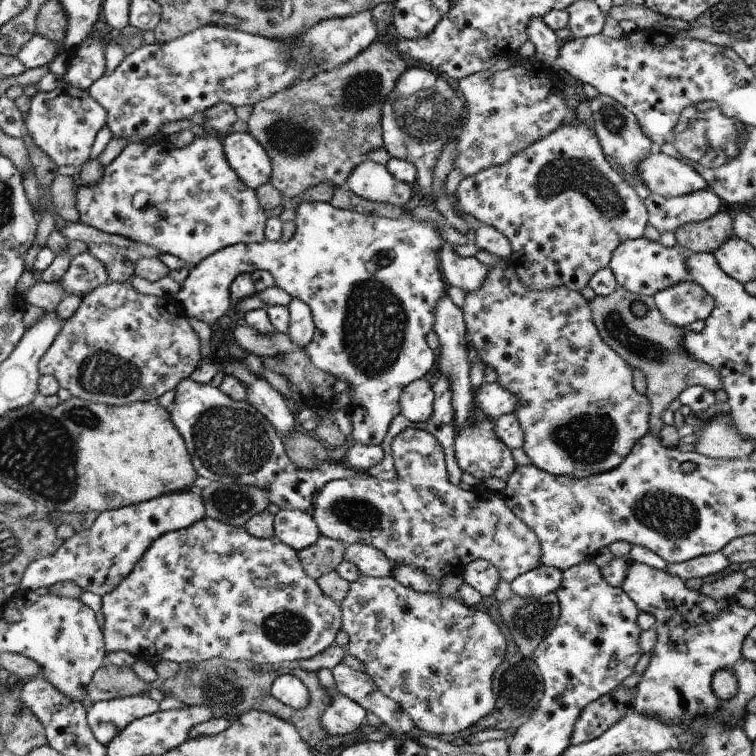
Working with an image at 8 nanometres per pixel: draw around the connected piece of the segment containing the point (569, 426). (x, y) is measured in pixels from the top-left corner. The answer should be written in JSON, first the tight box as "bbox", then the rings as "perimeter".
{"bbox":[462,266,651,478],"perimeter":[[[507,266],[506,270],[502,268],[492,267],[488,270],[488,278],[482,282],[482,286],[476,292],[470,292],[465,296],[462,317],[465,321],[465,332],[468,333],[469,346],[471,351],[478,352],[478,356],[482,358],[482,362],[486,367],[496,371],[498,374],[497,384],[504,386],[508,392],[516,394],[516,410],[515,414],[524,430],[524,452],[532,461],[532,465],[552,474],[552,476],[570,476],[570,478],[588,478],[588,476],[596,476],[610,470],[614,470],[624,462],[624,458],[632,451],[636,442],[644,437],[649,430],[649,415],[651,403],[644,394],[638,394],[633,386],[633,370],[626,364],[622,358],[608,344],[602,340],[598,333],[598,328],[592,322],[592,312],[589,301],[574,290],[568,290],[564,286],[556,286],[556,288],[548,288],[548,290],[528,290],[516,276],[516,272],[512,267]]]}

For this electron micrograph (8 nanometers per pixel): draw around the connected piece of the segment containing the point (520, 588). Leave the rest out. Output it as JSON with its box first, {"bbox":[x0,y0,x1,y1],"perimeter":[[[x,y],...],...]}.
{"bbox":[512,565,562,598],"perimeter":[[[540,565],[538,568],[525,574],[519,575],[512,583],[512,592],[520,598],[534,598],[546,596],[561,588],[562,571],[547,565]]]}

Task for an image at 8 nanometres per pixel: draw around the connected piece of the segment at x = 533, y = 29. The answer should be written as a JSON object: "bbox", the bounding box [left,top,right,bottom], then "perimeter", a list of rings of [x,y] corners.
{"bbox":[528,18,563,68],"perimeter":[[[532,18],[528,22],[528,39],[536,47],[534,59],[552,68],[563,45],[555,32],[546,26],[542,18]]]}

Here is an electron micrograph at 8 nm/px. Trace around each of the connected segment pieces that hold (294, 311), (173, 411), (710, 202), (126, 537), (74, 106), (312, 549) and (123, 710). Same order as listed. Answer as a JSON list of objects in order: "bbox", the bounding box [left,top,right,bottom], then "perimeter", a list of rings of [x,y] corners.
[{"bbox":[287,298,315,349],"perimeter":[[[292,298],[287,308],[290,314],[287,334],[297,348],[305,349],[312,341],[315,332],[310,306],[298,298]]]},{"bbox":[166,378,366,512],"perimeter":[[[184,378],[176,386],[176,398],[172,404],[166,406],[166,410],[170,414],[170,420],[182,434],[188,454],[192,458],[192,465],[199,476],[224,485],[244,484],[244,486],[266,488],[270,503],[278,505],[282,510],[298,509],[306,512],[314,504],[314,492],[323,484],[327,484],[330,480],[360,478],[366,473],[348,468],[340,461],[330,460],[323,462],[323,466],[318,471],[298,470],[286,455],[285,447],[277,436],[276,430],[254,406],[247,401],[234,401],[223,394],[219,388],[196,383],[190,378]]]},{"bbox":[641,188,725,234],"perimeter":[[[709,188],[678,197],[652,192],[641,201],[648,210],[648,224],[660,234],[675,232],[684,224],[707,220],[725,209],[723,201]]]},{"bbox":[19,487,205,597],"perimeter":[[[196,487],[188,488],[140,504],[100,513],[91,528],[64,540],[63,546],[55,554],[32,562],[23,575],[19,589],[33,591],[60,582],[74,582],[83,592],[89,591],[101,597],[109,594],[132,573],[154,540],[178,529],[188,528],[205,518],[200,491]]]},{"bbox":[24,84,107,167],"perimeter":[[[67,84],[51,92],[37,92],[31,98],[30,109],[24,118],[25,134],[28,134],[38,148],[48,155],[56,166],[82,167],[90,159],[90,151],[98,132],[107,125],[107,111],[84,90],[70,88]]]},{"bbox":[297,535,346,580],"perimeter":[[[322,535],[316,544],[297,552],[298,560],[304,572],[317,580],[320,576],[335,571],[344,558],[346,547],[344,542]]]},{"bbox":[87,694,159,745],"perimeter":[[[146,694],[120,697],[93,703],[87,712],[87,724],[96,740],[108,745],[132,722],[159,711],[159,703]]]}]

